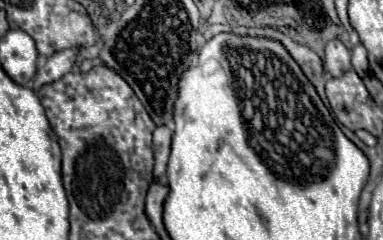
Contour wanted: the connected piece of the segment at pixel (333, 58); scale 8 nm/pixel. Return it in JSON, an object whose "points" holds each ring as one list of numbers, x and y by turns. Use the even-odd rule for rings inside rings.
{"points":[[332,39,330,43,326,43,326,57,324,57,324,67,332,77,340,77,346,71,352,69,350,63,350,49,344,47,342,41]]}

